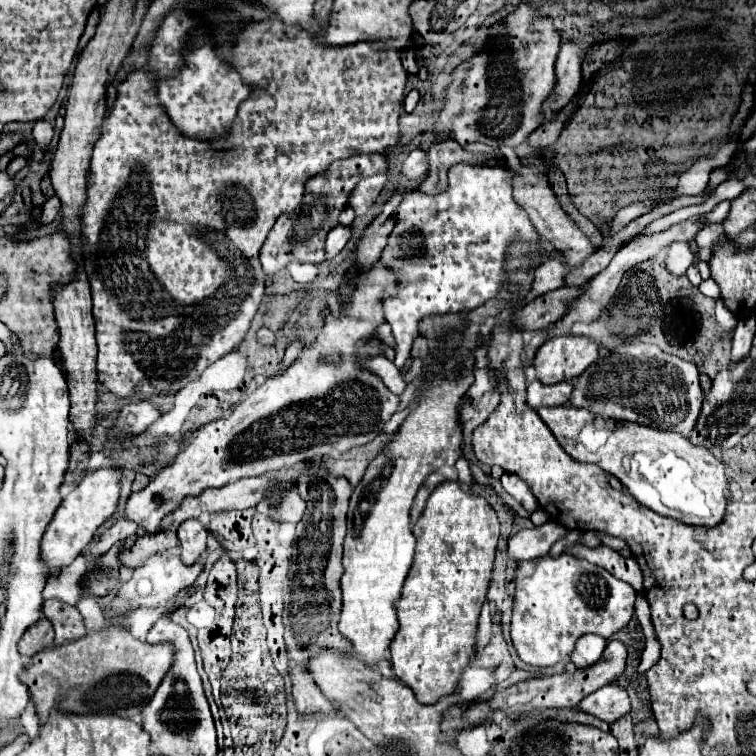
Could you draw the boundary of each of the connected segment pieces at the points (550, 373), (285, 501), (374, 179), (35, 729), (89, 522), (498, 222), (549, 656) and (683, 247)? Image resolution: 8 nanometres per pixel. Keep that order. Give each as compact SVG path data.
M554 336L542 344L534 358L536 378L544 384L580 376L600 352L600 344L588 336Z
M288 490L284 494L284 498L280 500L280 504L276 506L276 512L270 512L274 514L274 518L278 518L280 522L292 522L292 524L298 524L306 512L308 504L298 496L296 490Z
M387 172L362 178L350 194L350 208L360 216L376 201L387 182Z
M28 716L28 719L21 719L21 725L23 731L32 739L34 739L39 732L39 717Z
M110 464L110 466L102 466L100 470L96 470L92 476L84 478L66 496L66 500L58 506L42 538L40 558L42 558L42 564L48 568L48 572L54 568L64 568L72 564L76 556L80 556L80 552L88 546L98 526L114 514L116 504L118 504L118 492L120 492L120 474L114 470L114 464Z
M454 164L448 170L448 186L446 190L430 196L424 194L420 188L410 188L402 192L402 200L396 210L396 226L388 236L388 244L382 250L380 262L398 274L398 292L396 296L384 298L384 318L392 326L392 334L396 340L394 352L396 360L394 364L398 368L404 366L404 362L410 356L414 340L420 336L418 324L426 316L438 316L438 314L458 314L478 308L482 302L496 298L500 290L506 286L506 280L510 278L510 270L506 268L508 258L506 250L512 244L522 244L530 248L538 248L538 258L528 256L530 270L536 270L536 264L544 264L550 260L550 254L544 248L542 236L534 230L526 210L514 202L514 182L516 174L508 166L470 166L470 164Z
M560 554L558 558L544 556L538 560L520 562L516 570L516 596L514 596L514 614L512 614L512 644L518 656L532 666L554 666L562 660L568 660L578 638L584 634L598 634L602 638L612 638L620 628L628 624L634 616L636 590L614 578L604 568L598 568L586 560Z
M674 242L666 256L666 266L672 274L684 274L694 262L694 254L690 252L686 242Z

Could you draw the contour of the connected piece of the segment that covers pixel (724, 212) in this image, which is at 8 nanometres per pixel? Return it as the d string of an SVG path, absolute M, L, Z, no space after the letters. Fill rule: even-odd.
M724 200L724 202L716 204L716 206L714 206L714 210L712 210L712 212L708 212L708 214L704 214L702 218L706 218L706 222L720 222L720 224L722 224L722 222L728 218L730 206L732 206L732 202L730 202L730 200Z

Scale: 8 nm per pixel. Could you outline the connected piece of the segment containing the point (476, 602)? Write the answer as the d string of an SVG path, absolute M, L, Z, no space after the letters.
M446 480L436 486L434 494L430 494L412 534L416 536L416 554L402 588L402 596L396 604L400 628L390 644L390 662L394 674L414 690L418 702L434 704L438 698L456 690L458 676L462 668L468 666L474 652L478 616L492 578L500 522L484 496L464 492L458 480Z

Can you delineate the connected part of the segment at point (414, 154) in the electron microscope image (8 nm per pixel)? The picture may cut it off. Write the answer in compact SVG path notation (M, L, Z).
M412 150L408 158L402 162L402 176L408 180L418 180L428 172L428 162L422 150Z

